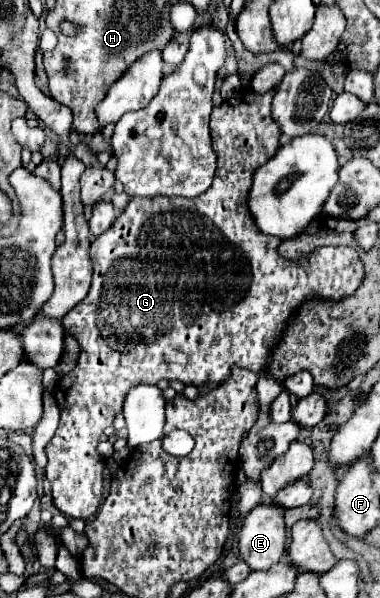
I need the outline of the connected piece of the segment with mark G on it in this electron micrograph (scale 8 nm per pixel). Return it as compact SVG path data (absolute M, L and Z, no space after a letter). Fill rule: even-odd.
M245 90L237 96L233 96L231 100L225 100L223 104L215 106L211 112L211 136L213 136L213 150L217 154L217 158L221 158L221 164L217 164L217 172L211 184L211 190L207 190L207 194L201 194L199 198L193 200L185 200L185 198L167 198L167 196L155 196L155 198L131 198L131 202L127 204L125 212L115 220L113 228L107 230L105 234L101 234L99 238L95 238L95 242L91 244L91 258L93 258L93 284L89 294L85 296L83 302L79 302L71 312L65 314L65 318L61 320L65 330L69 334L73 334L81 346L81 354L77 360L75 370L71 370L69 374L65 374L61 378L61 386L59 386L59 406L61 406L61 420L59 420L59 428L55 432L55 436L51 438L51 442L45 446L45 454L47 454L47 468L45 468L45 476L51 482L51 492L53 492L53 504L57 506L57 510L65 516L65 518L81 518L81 520L89 520L91 516L95 516L95 512L99 510L102 502L103 489L103 468L105 462L103 458L97 454L97 444L105 432L105 428L113 426L115 416L121 412L123 408L123 400L125 394L137 386L137 384L157 384L159 380L181 380L183 384L193 384L193 386L205 386L211 382L225 382L227 378L231 378L233 368L241 368L241 370L251 370L251 372L265 372L273 350L277 348L285 328L289 326L289 322L293 320L293 316L299 312L303 302L309 302L313 298L321 298L321 300L343 300L355 294L355 290L359 288L361 280L363 280L363 264L357 256L355 248L349 246L335 246L335 248L319 248L303 258L297 260L287 260L283 256L279 256L277 248L281 244L279 238L271 238L267 234L263 234L257 224L255 218L249 212L249 204L247 204L247 196L251 190L251 182L253 182L253 174L259 166L263 166L269 158L275 156L275 152L279 150L279 138L281 138L281 130L279 124L273 120L271 116L271 102L275 98L275 90L269 90L265 94L257 94L251 90Z

